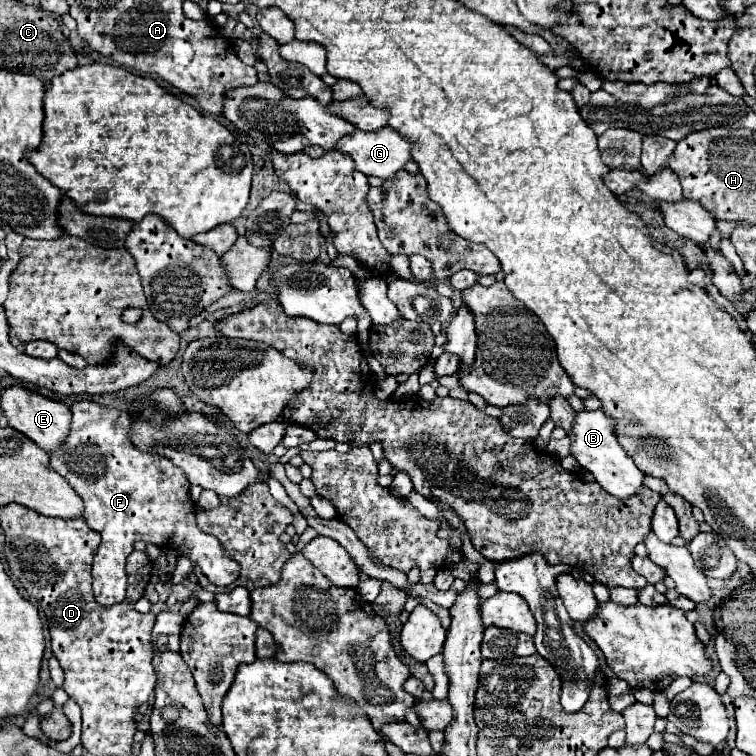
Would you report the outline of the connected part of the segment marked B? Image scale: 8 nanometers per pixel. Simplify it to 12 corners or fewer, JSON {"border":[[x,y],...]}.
{"border":[[580,410],[570,454],[616,498],[644,474],[614,436],[614,418]]}

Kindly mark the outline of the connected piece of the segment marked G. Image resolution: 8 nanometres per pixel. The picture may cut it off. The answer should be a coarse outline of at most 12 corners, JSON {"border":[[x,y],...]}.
{"border":[[352,130],[336,150],[358,172],[394,178],[412,158],[396,130]]}

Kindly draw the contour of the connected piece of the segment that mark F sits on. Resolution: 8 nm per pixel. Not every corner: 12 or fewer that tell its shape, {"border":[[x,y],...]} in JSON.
{"border":[[74,402],[50,466],[102,536],[96,602],[122,602],[138,540],[214,586],[240,570],[198,530],[186,476],[128,440],[126,410]]}

